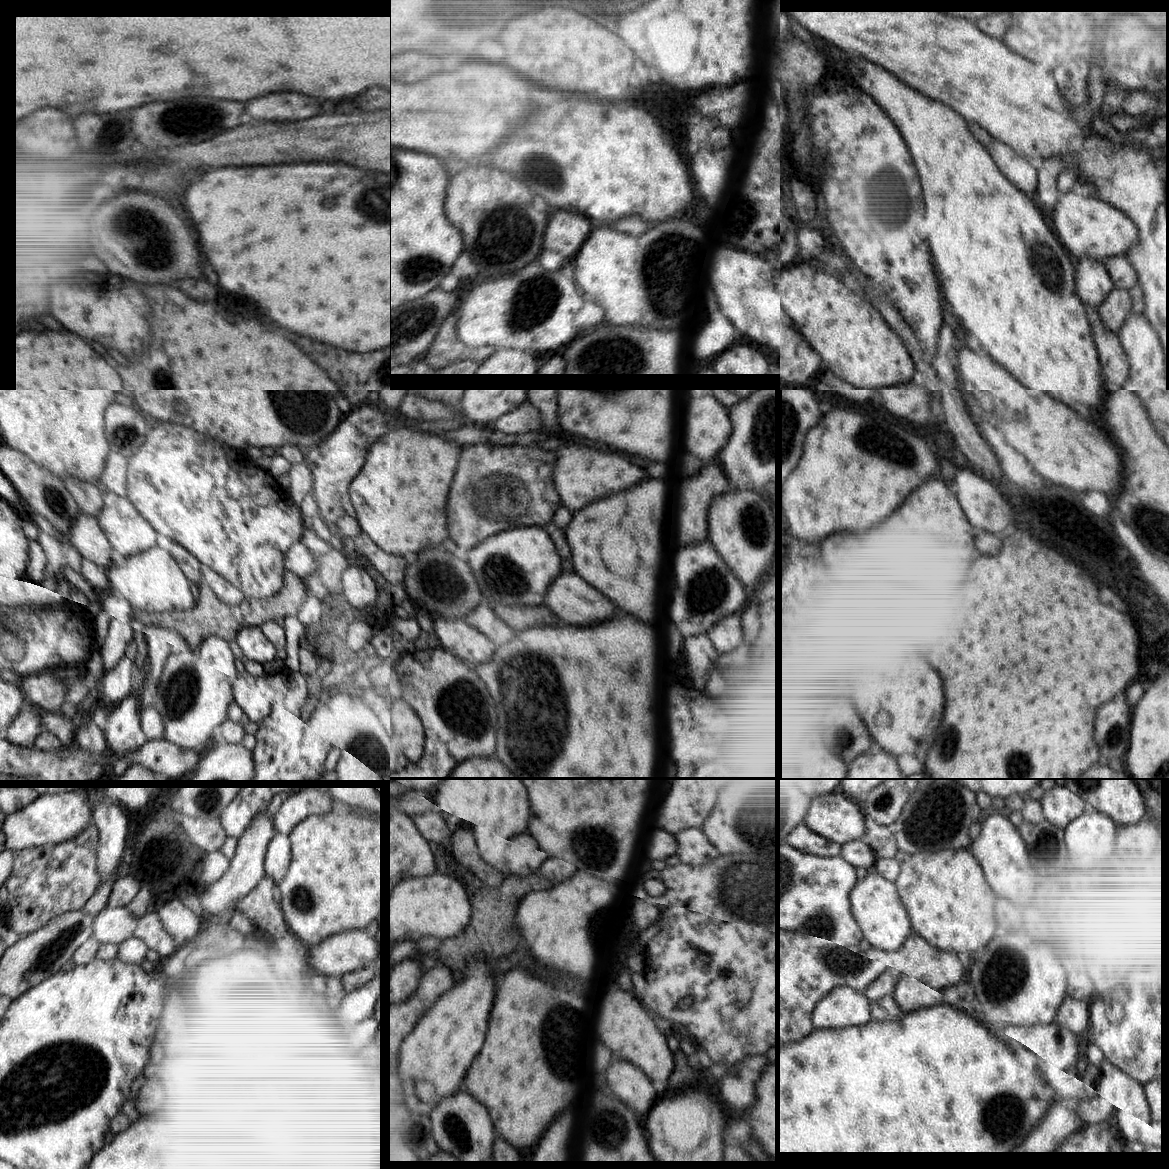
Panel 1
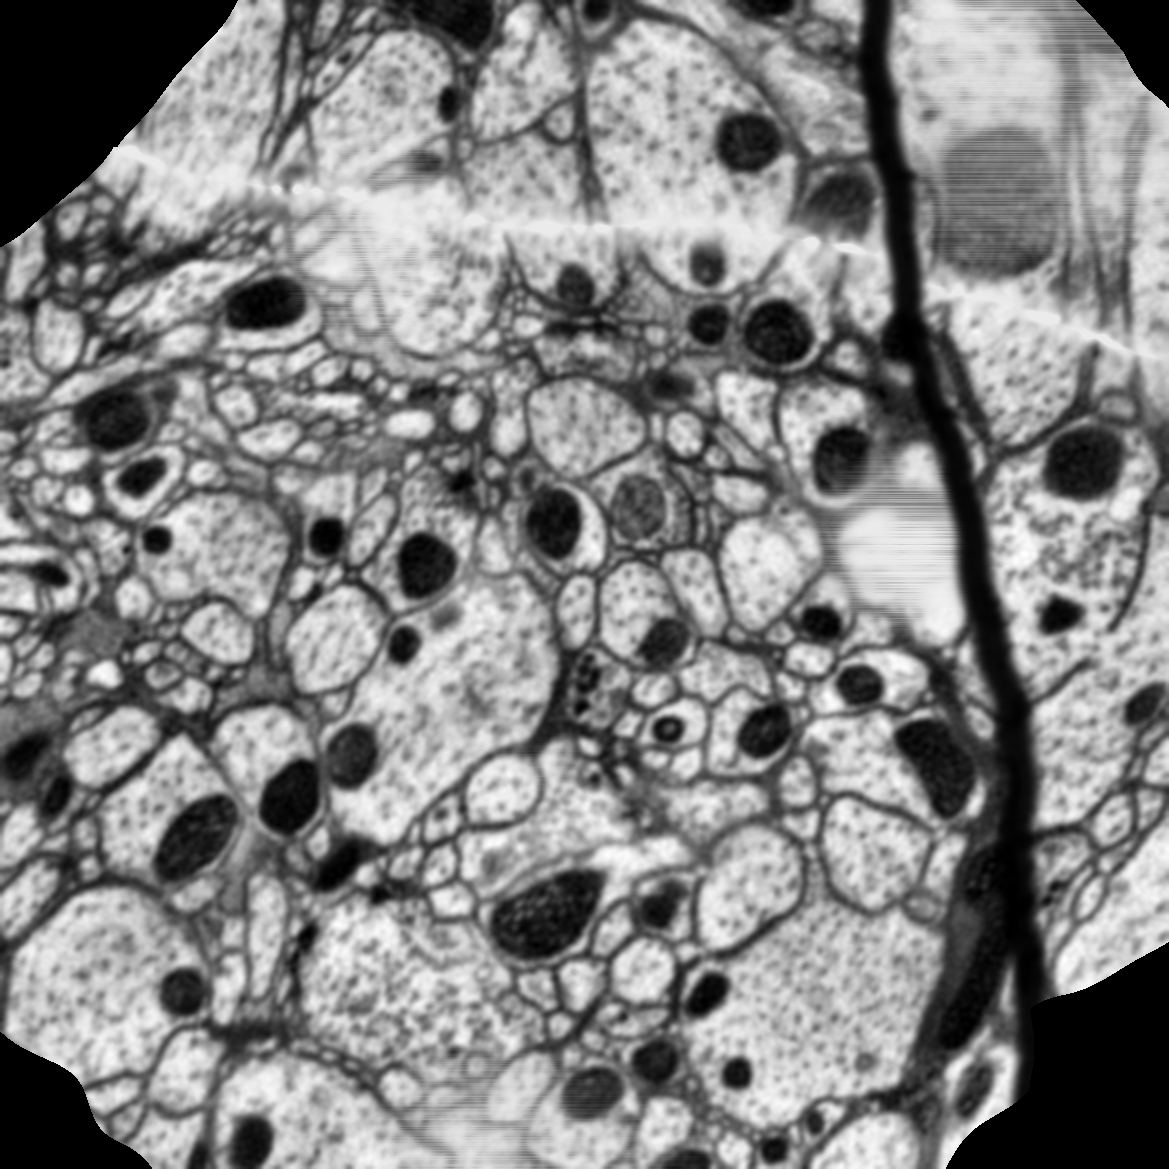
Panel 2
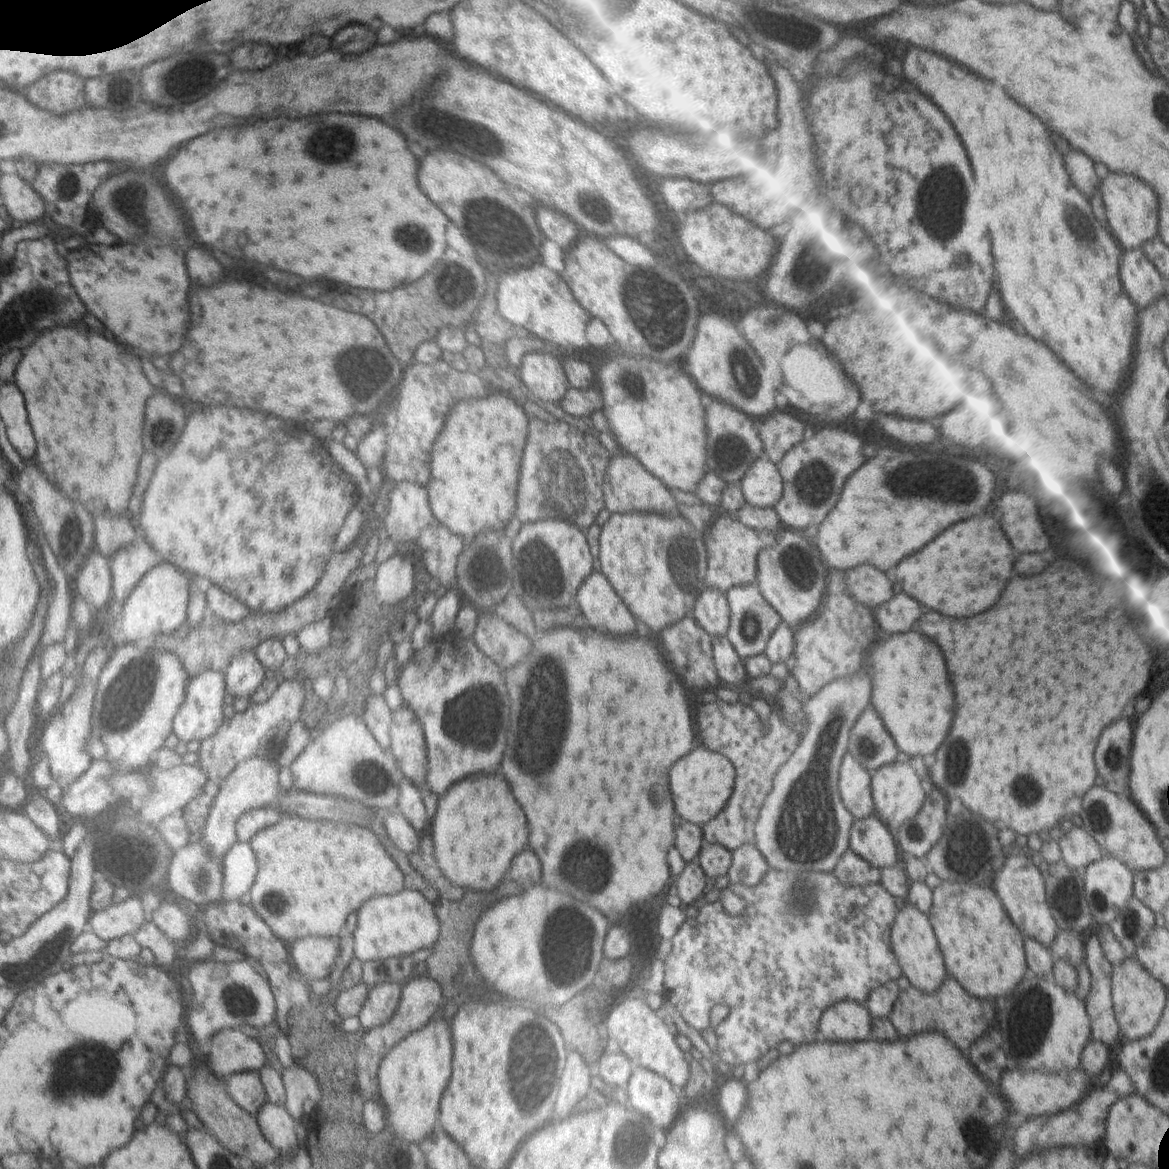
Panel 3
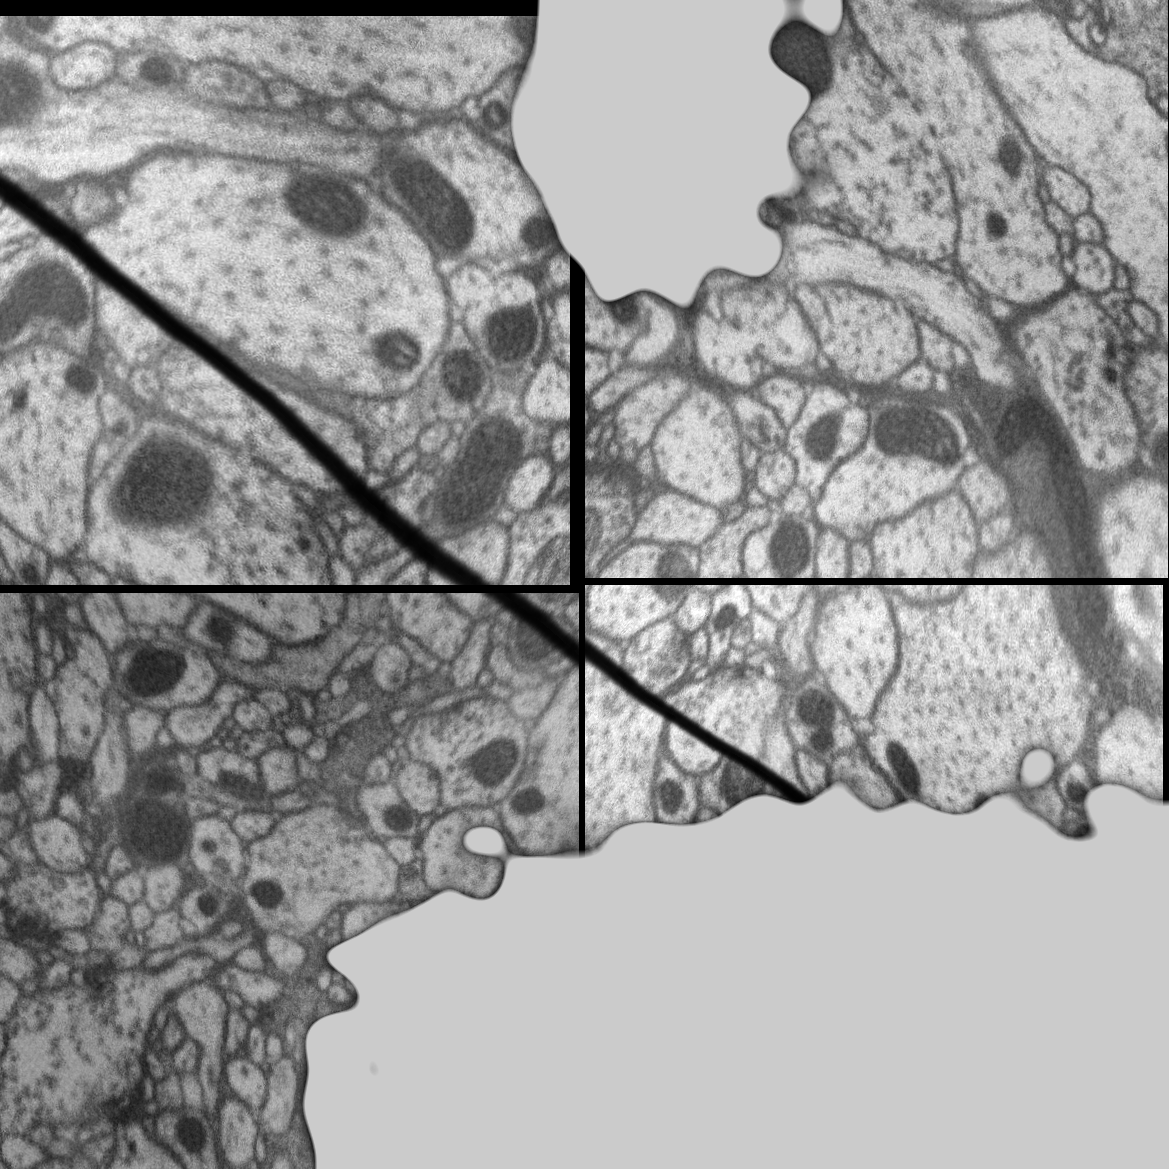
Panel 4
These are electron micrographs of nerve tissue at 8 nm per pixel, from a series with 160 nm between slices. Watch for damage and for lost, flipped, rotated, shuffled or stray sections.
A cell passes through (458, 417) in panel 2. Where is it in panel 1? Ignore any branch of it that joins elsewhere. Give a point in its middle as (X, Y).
(358, 585)

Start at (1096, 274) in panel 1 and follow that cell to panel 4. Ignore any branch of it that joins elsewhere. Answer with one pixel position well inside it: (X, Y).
(1094, 276)

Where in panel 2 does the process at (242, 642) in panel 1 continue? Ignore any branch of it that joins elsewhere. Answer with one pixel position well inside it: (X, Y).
(328, 372)

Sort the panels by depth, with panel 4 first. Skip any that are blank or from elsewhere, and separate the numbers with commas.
4, 2, 3, 1

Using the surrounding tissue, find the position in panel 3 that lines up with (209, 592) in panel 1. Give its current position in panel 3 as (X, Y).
(209, 611)

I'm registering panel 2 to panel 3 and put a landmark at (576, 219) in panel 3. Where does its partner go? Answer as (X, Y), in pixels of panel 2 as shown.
(868, 367)

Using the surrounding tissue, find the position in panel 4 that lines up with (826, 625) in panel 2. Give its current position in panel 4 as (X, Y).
(758, 429)

